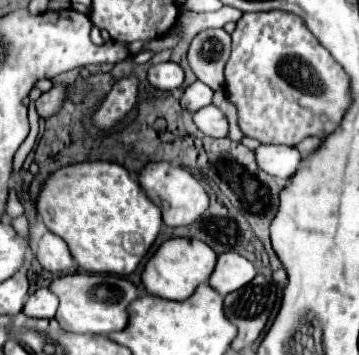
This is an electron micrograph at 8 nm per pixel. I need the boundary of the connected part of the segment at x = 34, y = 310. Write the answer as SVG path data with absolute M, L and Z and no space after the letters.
M37 289L33 295L29 295L23 313L27 313L27 317L45 317L51 319L55 317L57 311L57 297L49 291L49 289Z

